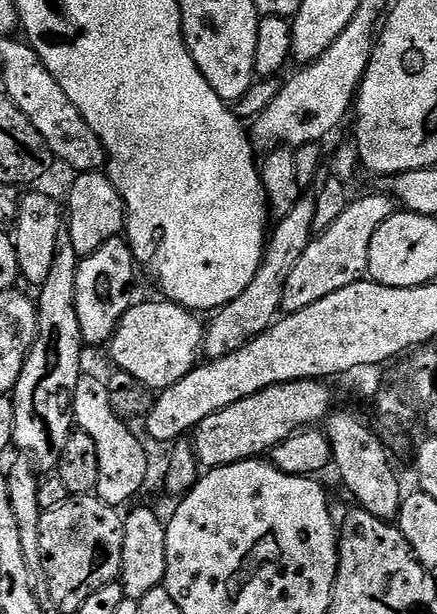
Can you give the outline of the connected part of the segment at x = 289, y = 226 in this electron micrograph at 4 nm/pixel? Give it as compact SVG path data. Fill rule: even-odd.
M306 193L292 209L292 213L288 213L288 217L277 220L278 228L269 232L266 254L262 256L256 277L252 277L252 285L248 285L248 289L244 289L236 301L213 312L211 319L214 320L208 323L202 337L202 350L207 360L213 361L228 353L236 353L245 343L252 342L257 335L267 331L279 318L284 301L284 285L288 285L288 277L292 269L296 269L296 261L304 257L304 249L308 249L315 217L316 198Z

